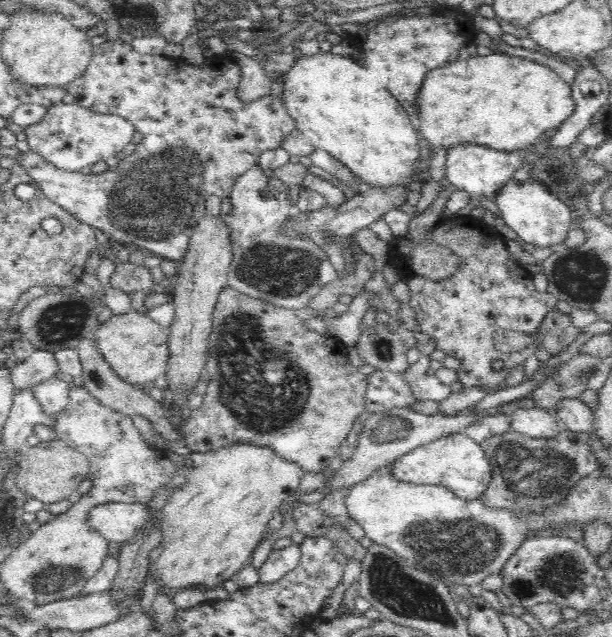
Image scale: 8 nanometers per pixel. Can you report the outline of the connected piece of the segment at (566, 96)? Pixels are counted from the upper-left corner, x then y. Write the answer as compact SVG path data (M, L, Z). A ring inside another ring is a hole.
M494 54L461 57L457 62L429 69L420 82L413 103L415 109L408 115L416 128L420 149L426 149L426 155L420 155L417 163L428 163L440 151L450 154L452 149L464 145L478 145L503 153L523 151L548 129L558 127L568 119L574 109L571 86L552 69L526 58Z

